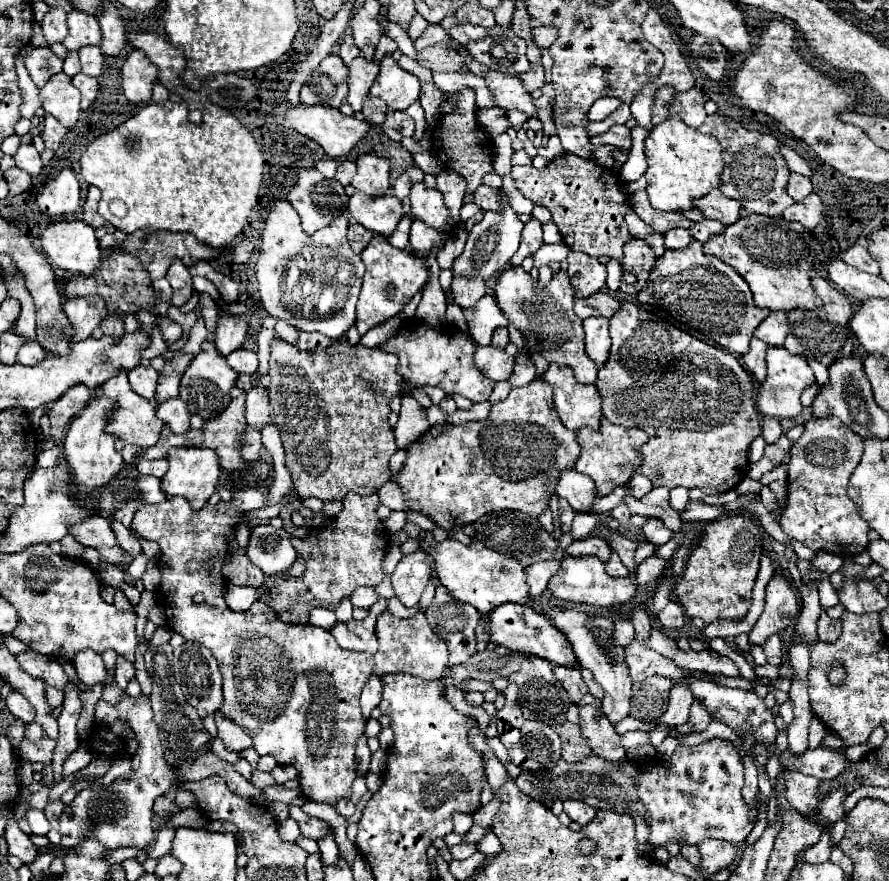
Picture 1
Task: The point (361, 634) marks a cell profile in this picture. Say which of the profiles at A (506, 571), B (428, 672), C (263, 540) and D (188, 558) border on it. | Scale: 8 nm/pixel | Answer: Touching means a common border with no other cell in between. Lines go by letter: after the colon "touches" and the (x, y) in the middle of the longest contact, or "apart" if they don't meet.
A: apart
B: touches (375, 632)
C: apart
D: touches (346, 647)

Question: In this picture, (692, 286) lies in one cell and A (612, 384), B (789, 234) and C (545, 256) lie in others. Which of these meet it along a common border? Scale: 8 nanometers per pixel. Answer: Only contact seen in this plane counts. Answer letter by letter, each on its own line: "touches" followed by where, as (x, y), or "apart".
A: touches (692, 335)
B: touches (739, 273)
C: apart

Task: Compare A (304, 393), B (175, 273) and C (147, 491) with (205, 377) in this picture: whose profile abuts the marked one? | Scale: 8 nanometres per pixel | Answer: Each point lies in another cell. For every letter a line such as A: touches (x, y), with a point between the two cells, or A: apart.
A: apart
B: apart
C: apart

